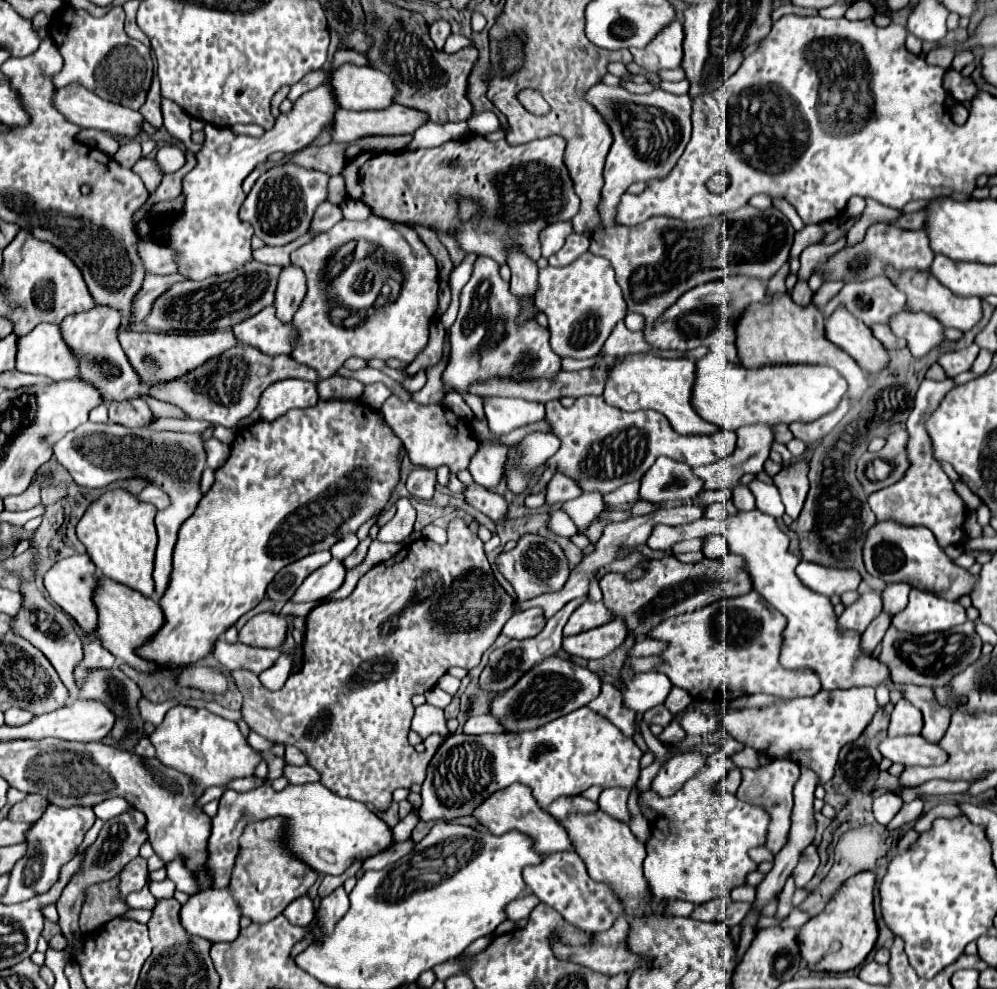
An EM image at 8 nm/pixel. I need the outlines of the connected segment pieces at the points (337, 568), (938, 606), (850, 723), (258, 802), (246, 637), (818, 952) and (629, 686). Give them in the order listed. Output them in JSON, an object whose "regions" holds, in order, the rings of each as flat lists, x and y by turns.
{"regions":[[[332,559,328,565,312,571,304,583,296,589,292,595,292,603,302,603,302,601,320,601,326,599,332,591,336,591,342,581,344,581,346,569,342,567,342,561]],[[912,589,908,607,892,619,892,625,898,625,900,631,920,635,920,633,944,631,964,621,966,621,966,609,958,601,948,601,932,593]],[[850,687,836,691,820,691,812,697,786,699,770,707,760,709,724,709,726,731,744,745,752,745,758,751,774,759,792,759,798,765,812,765,820,783,826,783,834,775,834,765,842,745,856,741,868,721,878,709,874,689]],[[322,783,288,785,282,791,274,791,270,785,262,785,248,793,228,789,220,799,220,809,214,817,214,829,208,841,208,869,214,877,214,889,222,889,230,881,240,839,240,835,236,835,238,829,250,821,260,821,276,815,288,819,288,847,292,853,296,851,296,857,304,859,322,875,340,875,354,861,366,861,368,857,384,853,394,845,392,829,376,813,372,813,362,801,340,797,338,793,326,789]],[[258,613,238,631,238,641,264,647,264,649,280,649,288,635,288,623,282,615,276,613]],[[862,871,850,877,838,891,836,899,828,903,822,913,812,917,800,929,802,957,808,961,810,969,842,973,858,967,868,957,878,939,878,925,874,913,874,887,876,887,874,871]],[[660,671,638,673,632,681,626,683,622,699,624,705,628,705,628,709,644,713,650,707,664,703,668,689,670,689,670,679,664,673]]]}

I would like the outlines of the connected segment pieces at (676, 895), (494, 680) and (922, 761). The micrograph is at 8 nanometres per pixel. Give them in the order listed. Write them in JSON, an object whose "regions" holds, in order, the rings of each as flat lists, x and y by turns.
{"regions":[[[720,753,720,757,710,763,702,773,692,777,676,795,660,797,656,791,648,789,640,795,640,805,648,807,656,813,654,827,650,827,650,837,646,841,646,859,644,859,644,875,652,885,654,897,664,899,682,899,692,903,706,903,716,897,730,897,734,887,744,885,746,873,756,869,756,863,750,859,748,851,752,847,764,845,770,827,770,813,762,805,750,805,740,801,736,795,718,793,718,783,728,775,732,761,728,755]],[[588,595,578,597,578,599,572,599,568,605,564,605,564,609,560,609,560,611,552,617,552,621,546,623,546,627,544,627,536,637,530,637,530,639,524,639,524,641,512,639,508,645,504,645,504,647,492,651,488,665,484,667,484,671,482,671,482,675,480,675,480,685,484,687,484,691,486,691,486,693,498,693,498,691,508,689,510,685,514,685,514,683,520,679,520,675,524,675,524,671,532,669,532,665,536,665,536,661,542,661,544,657,554,655,554,651,560,649,560,645,562,645,562,627,566,625,566,621,568,621,568,617,572,615,572,611,578,609,584,601,588,601]],[[900,735,900,737,886,737,878,745,880,753,890,759,892,763,902,765,942,765,948,757,946,753,930,741,924,741,920,735]]]}

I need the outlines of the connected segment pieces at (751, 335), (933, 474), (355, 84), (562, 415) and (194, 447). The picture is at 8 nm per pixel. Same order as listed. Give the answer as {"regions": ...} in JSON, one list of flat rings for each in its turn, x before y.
{"regions":[[[788,293,776,297,776,301,766,301,764,305,752,305,744,313,744,321,736,327,736,345,742,365,748,369,758,369,766,365,826,365,834,367,848,381,848,399,858,403,870,389,870,379,864,369,836,345,824,337,824,315,816,307,800,307,792,303]],[[928,379,922,381,916,397,914,397,914,409,906,421,906,431,908,431,908,445,906,445,906,455,908,455,908,471,904,477,886,489,880,489,868,497,868,503,872,511,876,513,878,521,896,521,900,525,922,525,928,527,940,547,956,545,960,543,966,533,964,533,964,519,966,519,966,505,960,499,960,495,954,489,954,483,948,479,944,469,934,461,932,457,932,445,928,441,928,433,924,433,924,417,936,409,940,403,940,397,954,389,952,379,944,379,938,383,928,383]],[[342,65,332,77,338,105,352,111,378,111,394,103,398,87,394,81,372,67]],[[584,395,568,409,562,407,560,401,548,401,544,419,560,439,560,449,544,467,554,467,556,473,574,479,584,493,598,491,600,495,606,495,624,483,640,481,660,455,688,463,694,469,716,463,736,449,734,431,720,431,716,435,678,435,660,413,620,411,608,405,602,395]],[[84,423,76,431,68,433,54,445,54,457,72,475,72,479,82,487,106,487,112,481,128,477,146,477,154,485,160,485,170,497,172,505,156,515,158,529,158,549,154,567,154,601,160,601,170,583,172,573,172,553,178,541,178,531,182,523,194,513,200,493,200,475,206,467,204,443,198,433,174,433,174,431,148,431,130,429,116,423]]]}

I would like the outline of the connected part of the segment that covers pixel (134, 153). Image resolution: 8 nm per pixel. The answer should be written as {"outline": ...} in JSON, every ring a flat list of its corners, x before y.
{"outline":[[128,141,128,143,124,143,124,145,118,149,118,153,114,155,114,159,120,161,120,165,124,165,124,167,130,169,130,167,140,159,140,143,138,143,138,141]]}

